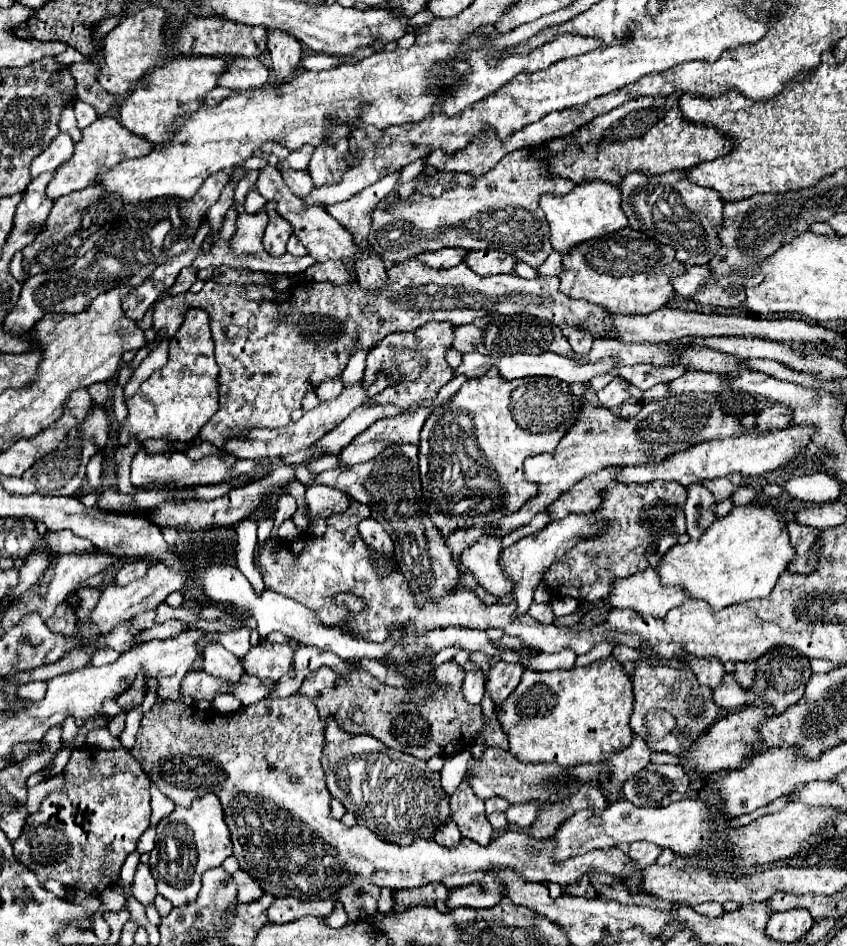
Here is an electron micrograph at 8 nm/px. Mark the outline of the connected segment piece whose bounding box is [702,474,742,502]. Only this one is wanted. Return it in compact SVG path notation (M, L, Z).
M732 474L732 476L724 476L724 478L714 478L714 480L702 480L702 484L716 496L716 502L722 502L722 500L730 498L742 486L742 476Z

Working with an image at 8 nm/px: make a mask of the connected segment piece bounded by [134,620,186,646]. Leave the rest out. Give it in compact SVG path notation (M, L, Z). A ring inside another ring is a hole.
M168 620L168 622L164 622L164 624L156 624L156 626L152 626L150 630L140 632L140 636L138 636L138 640L136 640L134 646L144 644L144 642L150 642L150 640L156 640L156 638L158 638L158 640L166 640L166 638L178 636L178 634L184 632L184 630L186 630L186 624L184 624L184 622Z

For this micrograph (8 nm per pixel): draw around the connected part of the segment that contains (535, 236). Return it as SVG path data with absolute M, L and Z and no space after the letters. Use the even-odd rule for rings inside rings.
M532 148L514 152L512 156L504 156L492 172L484 176L456 176L460 182L456 188L444 192L438 198L430 196L420 196L412 194L408 200L398 200L392 204L392 208L376 208L372 214L372 238L370 244L380 252L380 256L386 262L404 262L410 260L422 252L432 252L432 250L442 250L442 248L476 248L476 250L502 250L512 256L516 256L520 262L526 262L534 268L538 268L552 252L550 244L550 226L546 222L546 216L540 208L540 196L542 194L552 194L552 196L566 196L572 192L574 184L564 178L552 178L546 176L544 168L546 164L540 158L532 156Z

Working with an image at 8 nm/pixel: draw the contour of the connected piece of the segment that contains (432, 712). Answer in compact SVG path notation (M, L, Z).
M456 662L440 664L434 672L434 678L438 682L444 682L448 692L444 692L440 698L430 698L424 706L404 702L404 688L384 686L368 672L338 676L328 666L310 672L304 678L300 692L316 704L322 722L326 722L326 718L334 718L336 724L350 734L368 734L388 748L412 754L422 760L430 760L432 756L448 756L442 768L440 784L448 794L452 794L464 778L468 760L472 758L468 748L474 744L478 732L484 728L484 722L480 706L468 704L462 696L460 686L464 680L464 670Z

